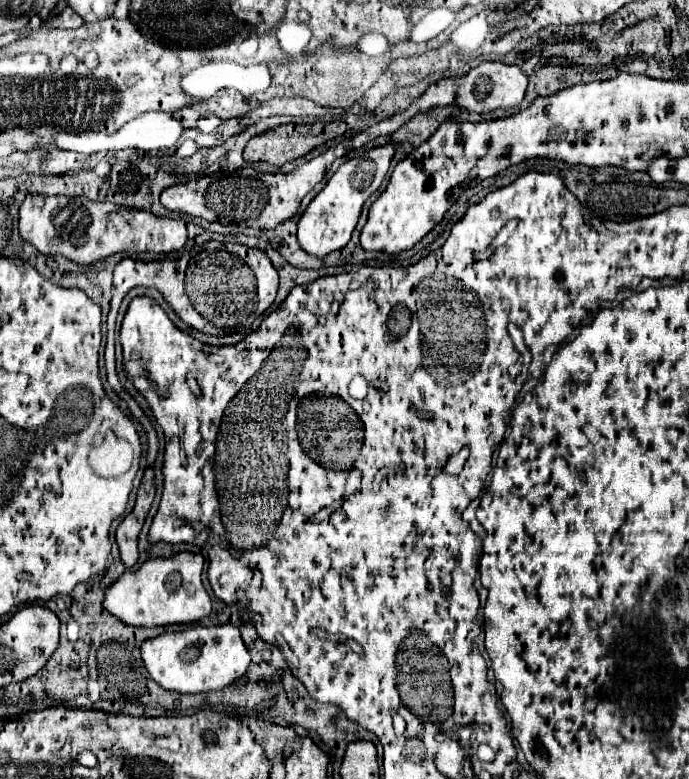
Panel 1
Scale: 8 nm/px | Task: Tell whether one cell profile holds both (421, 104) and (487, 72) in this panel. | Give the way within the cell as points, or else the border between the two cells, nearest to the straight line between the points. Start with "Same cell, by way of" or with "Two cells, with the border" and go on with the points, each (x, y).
Same cell, by way of (476, 73)

